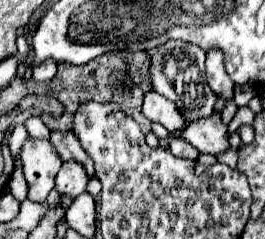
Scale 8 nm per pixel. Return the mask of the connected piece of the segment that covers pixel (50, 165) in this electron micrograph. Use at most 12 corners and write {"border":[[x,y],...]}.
{"border":[[49,140],[21,150],[29,200],[43,202],[63,162]]}

